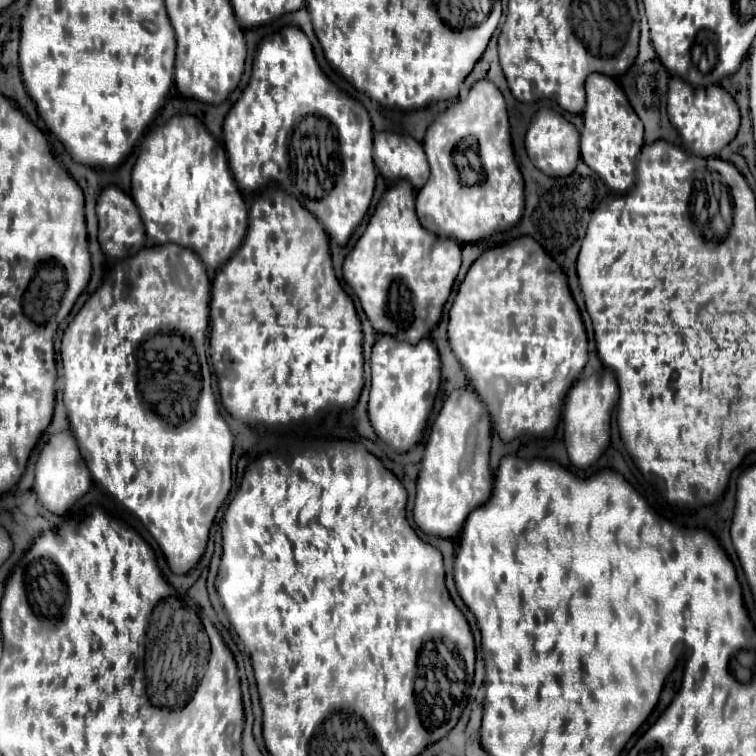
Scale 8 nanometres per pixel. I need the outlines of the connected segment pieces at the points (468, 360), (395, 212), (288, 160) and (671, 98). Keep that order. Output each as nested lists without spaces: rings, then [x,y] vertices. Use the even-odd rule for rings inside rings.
[[[528,235],[516,237],[514,241],[506,243],[506,245],[496,245],[486,249],[468,269],[466,279],[462,281],[458,295],[454,299],[454,305],[450,309],[450,323],[448,323],[448,341],[452,345],[452,351],[456,353],[456,357],[460,357],[460,363],[464,365],[464,371],[468,373],[468,379],[472,383],[472,387],[476,389],[476,393],[480,393],[480,399],[484,401],[484,405],[488,405],[492,423],[496,433],[500,435],[502,441],[512,441],[524,433],[531,433],[536,436],[548,436],[553,433],[558,417],[560,417],[560,409],[562,409],[562,401],[566,391],[570,389],[570,385],[578,379],[578,375],[582,373],[584,365],[588,363],[588,339],[586,339],[586,331],[584,331],[584,323],[580,317],[580,311],[576,307],[576,301],[570,293],[568,287],[568,277],[562,271],[562,267],[540,247],[538,241],[534,241]]]
[[[400,179],[396,181],[378,201],[374,215],[370,217],[364,235],[356,241],[354,249],[344,259],[344,279],[352,287],[352,291],[358,295],[362,309],[366,317],[370,319],[372,327],[378,333],[390,333],[398,341],[416,343],[422,337],[428,337],[432,327],[440,321],[444,303],[452,291],[452,285],[456,281],[462,257],[460,257],[460,245],[454,239],[442,239],[424,229],[416,217],[414,211],[414,187]]]
[[[288,25],[276,31],[274,35],[268,35],[262,39],[262,43],[258,45],[258,51],[256,51],[256,57],[254,57],[254,65],[252,65],[252,77],[250,77],[250,83],[248,87],[244,89],[242,97],[232,105],[232,109],[228,111],[228,115],[224,119],[224,147],[226,147],[226,153],[228,153],[228,163],[230,163],[230,171],[238,183],[238,187],[246,193],[258,189],[264,185],[264,181],[270,181],[270,179],[276,179],[282,183],[282,187],[286,191],[294,191],[294,195],[298,195],[302,199],[302,205],[312,213],[316,215],[316,219],[320,219],[320,223],[324,225],[326,233],[330,235],[330,239],[334,239],[336,243],[340,245],[346,245],[352,231],[358,227],[358,223],[364,219],[368,207],[370,207],[370,201],[372,201],[372,193],[374,193],[374,183],[376,183],[376,167],[374,167],[374,161],[372,161],[372,121],[370,121],[370,115],[366,111],[366,107],[352,99],[350,95],[346,95],[344,91],[340,91],[328,77],[326,73],[320,69],[316,57],[314,57],[314,51],[312,51],[312,45],[308,41],[308,37],[304,35],[302,29],[294,27],[294,25]],[[294,139],[294,165],[292,165],[292,147],[290,147],[290,141]]]
[[[672,77],[668,85],[668,117],[682,137],[682,147],[700,155],[716,157],[726,147],[740,127],[740,111],[734,97],[720,85],[692,87],[680,77]]]

